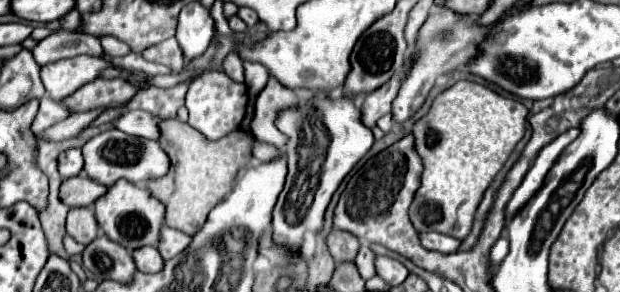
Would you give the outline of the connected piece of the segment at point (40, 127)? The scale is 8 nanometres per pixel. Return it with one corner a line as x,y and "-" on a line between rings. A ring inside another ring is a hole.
42,97
42,105
40,111
32,123
32,131
38,135
42,131
46,131
48,127
52,127
58,121
64,121
68,115
72,115
72,111
68,107
62,107
60,101
52,101
48,97

